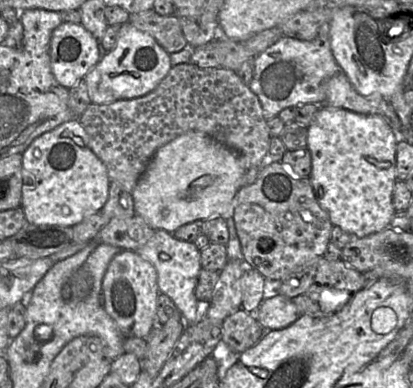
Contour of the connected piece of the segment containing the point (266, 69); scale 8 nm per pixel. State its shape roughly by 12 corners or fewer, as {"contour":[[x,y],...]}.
{"contour":[[328,23],[283,36],[256,56],[248,87],[270,120],[324,105],[340,71]]}

